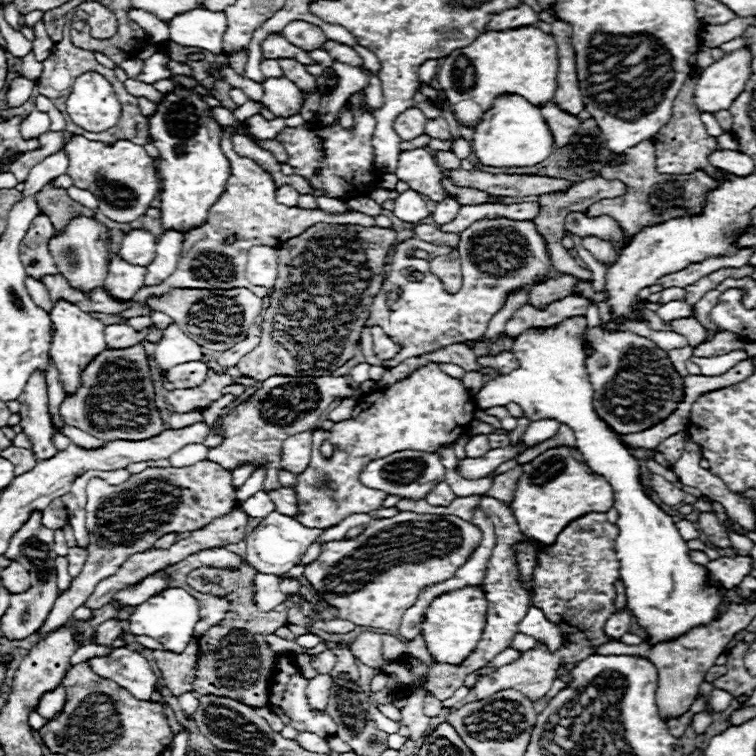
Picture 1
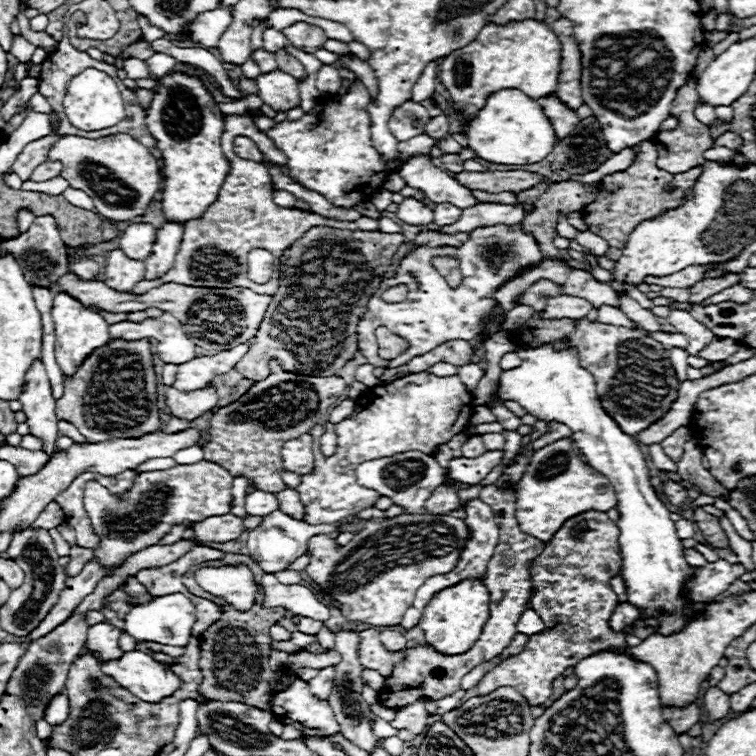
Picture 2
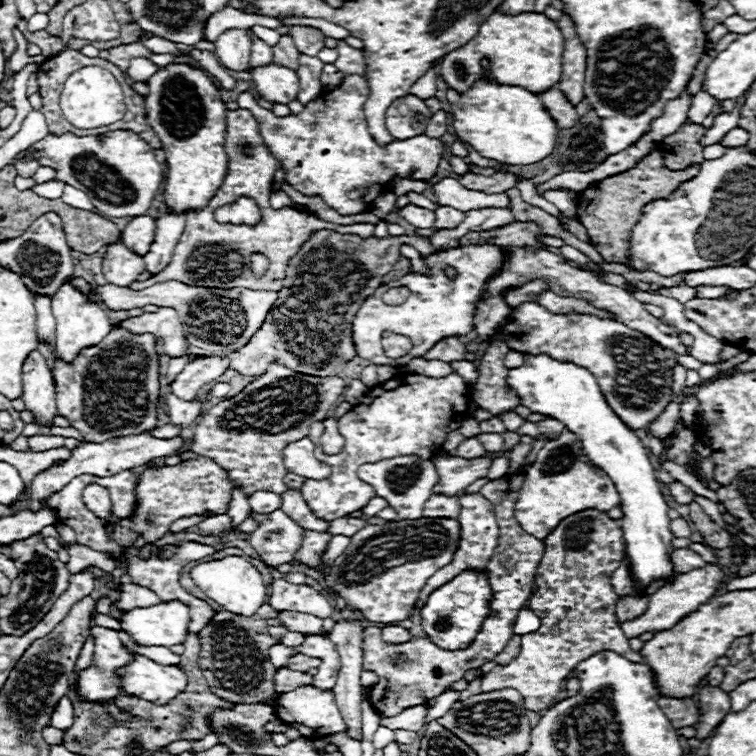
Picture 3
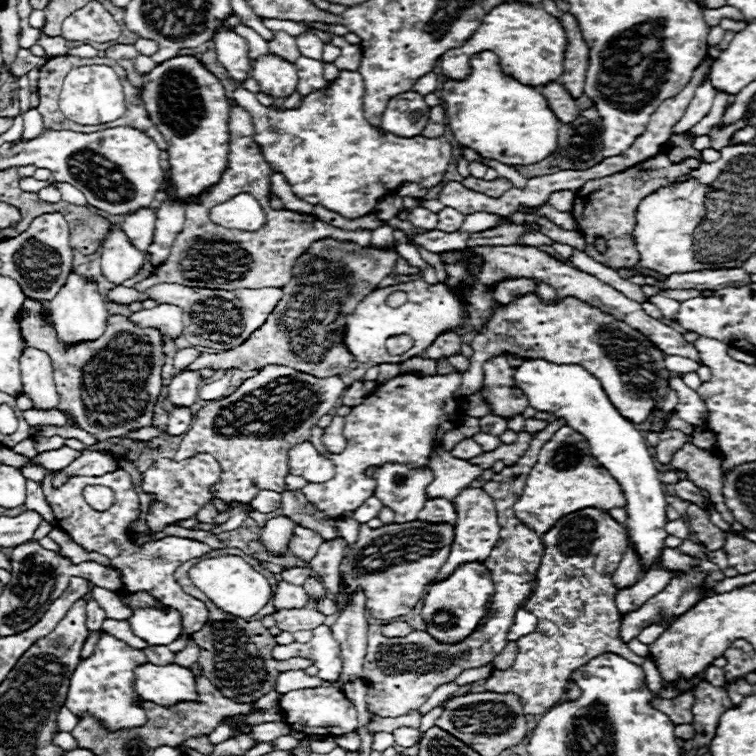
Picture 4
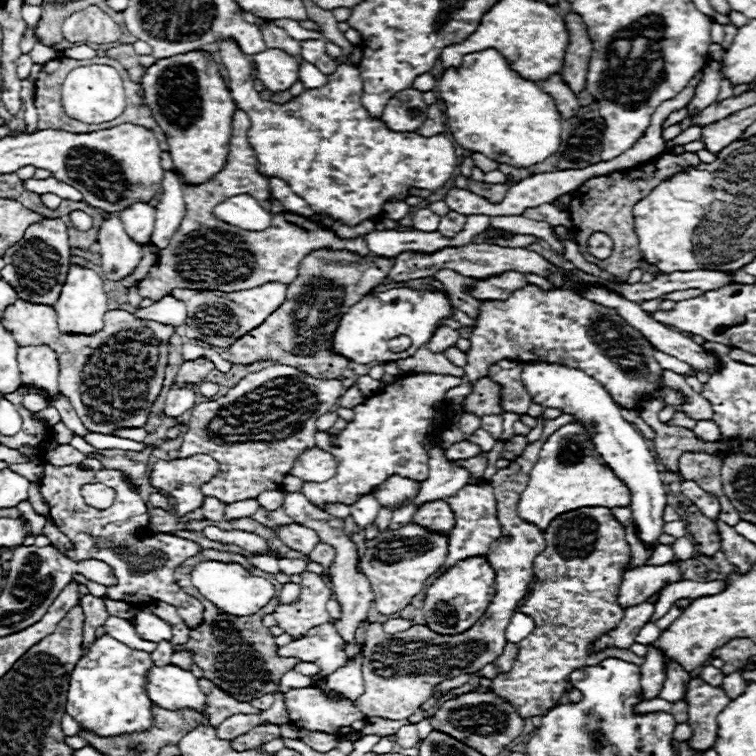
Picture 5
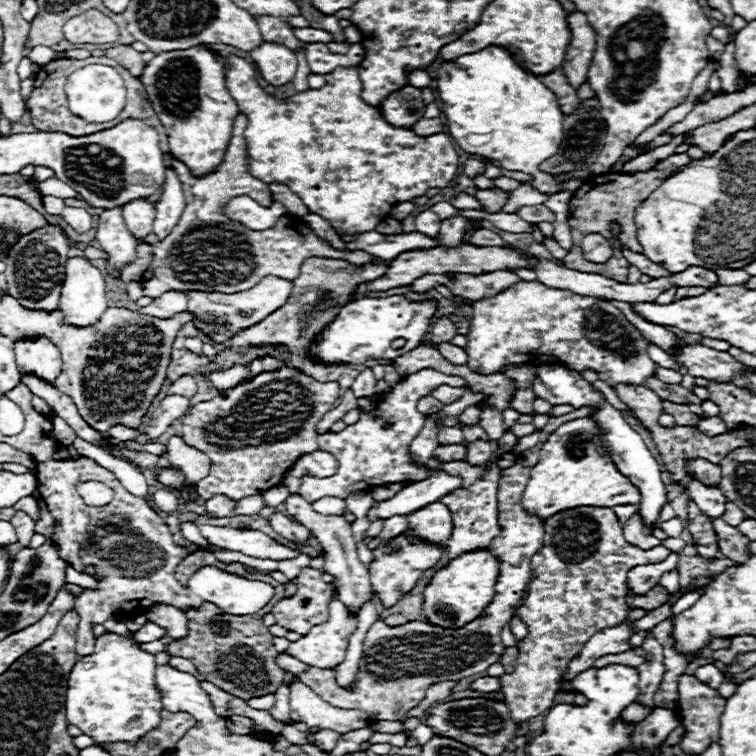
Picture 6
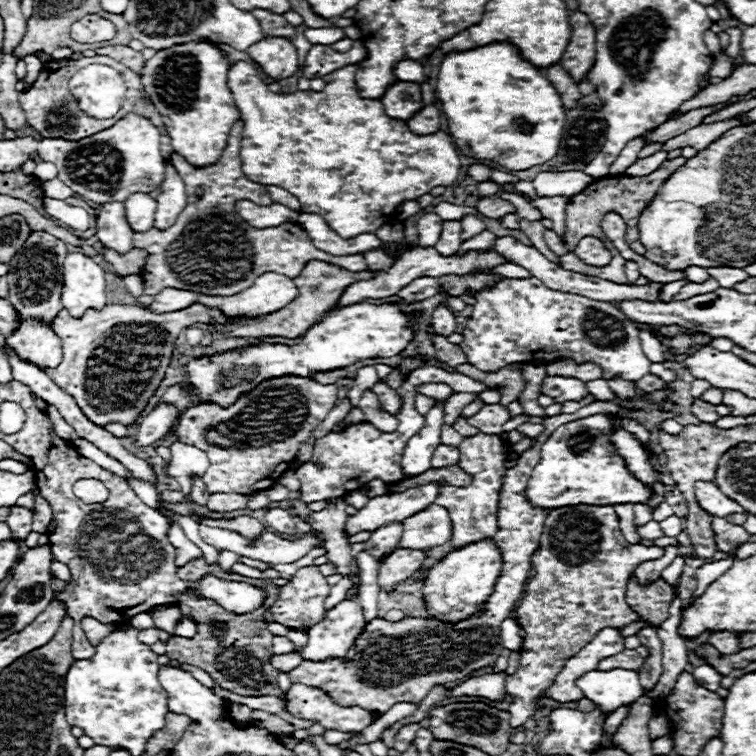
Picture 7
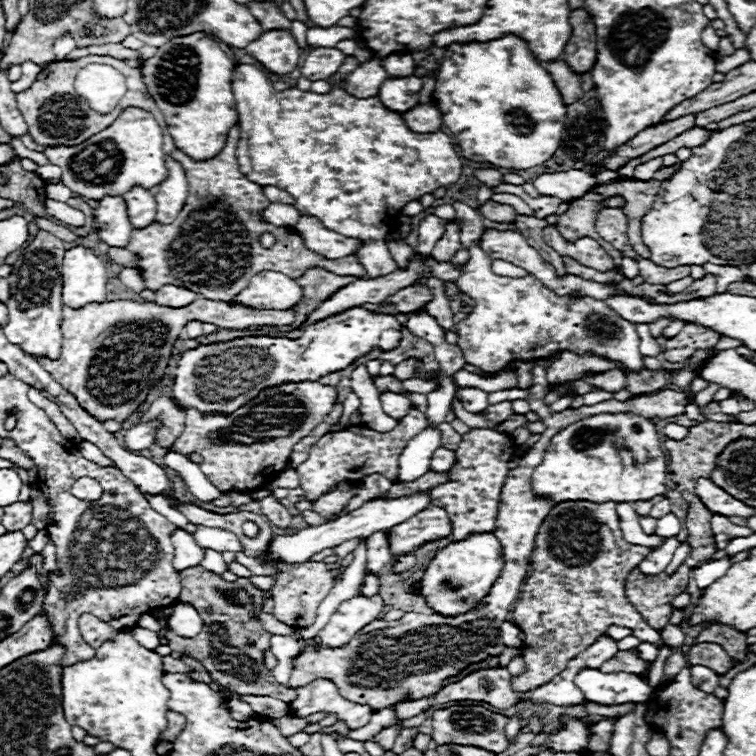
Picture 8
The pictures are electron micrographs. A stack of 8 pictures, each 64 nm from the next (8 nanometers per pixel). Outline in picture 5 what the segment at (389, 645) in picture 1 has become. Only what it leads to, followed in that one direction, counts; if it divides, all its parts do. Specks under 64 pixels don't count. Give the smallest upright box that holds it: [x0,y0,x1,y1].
[384,618,412,634]

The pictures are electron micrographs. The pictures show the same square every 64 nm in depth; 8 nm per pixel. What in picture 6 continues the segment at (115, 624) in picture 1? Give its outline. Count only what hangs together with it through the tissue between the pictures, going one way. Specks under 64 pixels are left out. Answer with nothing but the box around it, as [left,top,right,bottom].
[66,634,162,744]

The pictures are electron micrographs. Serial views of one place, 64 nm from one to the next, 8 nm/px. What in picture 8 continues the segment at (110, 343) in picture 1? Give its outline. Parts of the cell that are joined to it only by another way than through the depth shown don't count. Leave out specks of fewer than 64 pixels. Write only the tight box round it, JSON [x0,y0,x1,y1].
[156,286,198,308]

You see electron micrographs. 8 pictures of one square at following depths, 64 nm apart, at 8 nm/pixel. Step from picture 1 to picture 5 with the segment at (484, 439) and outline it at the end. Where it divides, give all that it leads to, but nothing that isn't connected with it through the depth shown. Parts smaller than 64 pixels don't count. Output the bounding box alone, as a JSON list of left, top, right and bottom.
[446,440,480,460]

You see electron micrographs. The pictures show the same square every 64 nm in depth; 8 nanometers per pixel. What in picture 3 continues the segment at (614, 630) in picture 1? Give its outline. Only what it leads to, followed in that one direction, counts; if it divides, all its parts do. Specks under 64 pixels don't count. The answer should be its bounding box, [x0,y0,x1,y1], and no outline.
[616,596,648,624]

